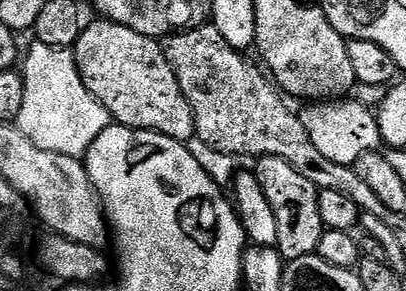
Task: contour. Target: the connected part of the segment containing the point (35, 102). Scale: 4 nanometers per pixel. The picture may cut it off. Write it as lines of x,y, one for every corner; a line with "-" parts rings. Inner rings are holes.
40,40
34,43
23,60
24,102
16,123
44,151
84,157
98,136
112,125
112,114
86,86
72,47
47,45

